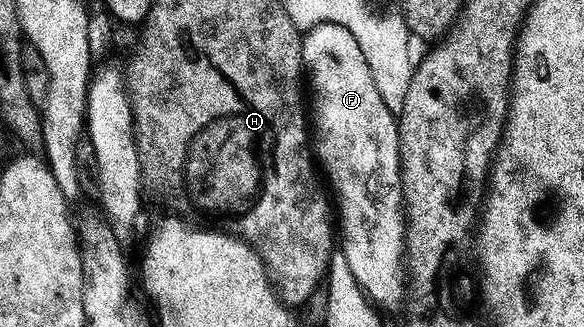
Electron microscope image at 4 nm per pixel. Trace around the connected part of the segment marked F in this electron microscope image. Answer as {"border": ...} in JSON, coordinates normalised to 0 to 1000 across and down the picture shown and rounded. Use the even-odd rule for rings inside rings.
{"border":[[[546,70],[519,110],[517,187],[536,284],[533,336],[533,456],[545,492],[584,682],[584,771],[635,927],[651,948],[676,945],[697,914],[695,630],[690,621],[690,541],[685,523],[683,385],[678,355],[659,321],[646,254],[632,217],[630,183],[610,113],[587,73]]]}

